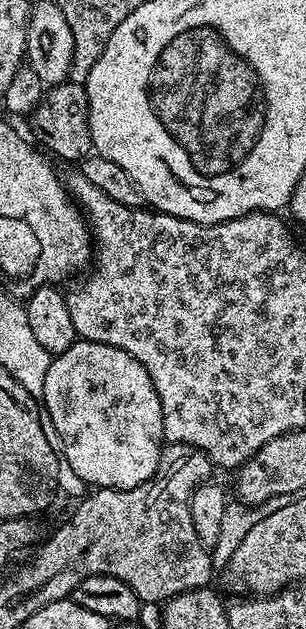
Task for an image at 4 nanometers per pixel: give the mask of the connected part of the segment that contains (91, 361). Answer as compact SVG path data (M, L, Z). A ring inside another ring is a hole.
M77 339L76 343L70 346L70 350L66 350L62 355L55 357L51 361L49 369L46 370L42 408L46 413L47 423L50 425L55 439L58 441L58 448L62 453L62 460L66 465L67 471L69 468L78 479L92 484L88 486L91 486L93 489L133 488L149 480L150 477L156 474L157 468L160 467L160 450L165 443L164 427L162 426L162 406L158 402L158 394L154 390L154 382L150 382L150 374L146 374L142 362L138 362L126 350L118 350L114 346L103 344L102 342Z

